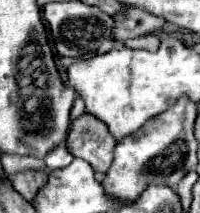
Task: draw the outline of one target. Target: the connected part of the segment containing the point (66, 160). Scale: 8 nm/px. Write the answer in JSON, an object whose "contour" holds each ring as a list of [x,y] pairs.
{"contour":[[[62,143],[58,149],[50,151],[50,155],[46,155],[44,163],[46,163],[46,167],[48,167],[50,171],[54,171],[54,169],[62,169],[62,167],[70,165],[70,163],[72,163],[72,159],[74,159],[74,157],[68,153],[66,145]]]}

